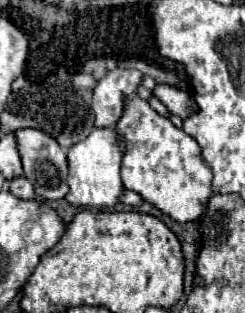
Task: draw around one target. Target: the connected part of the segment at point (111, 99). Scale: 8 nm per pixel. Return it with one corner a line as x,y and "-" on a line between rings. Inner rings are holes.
136,69
108,71
94,87
92,109
96,127
114,127
122,115
122,95
134,93
142,81
142,73

